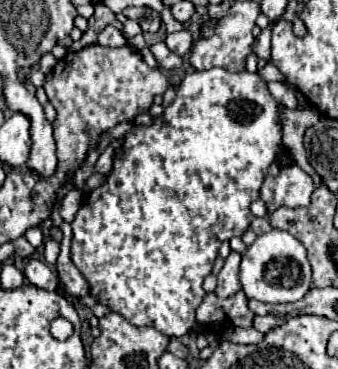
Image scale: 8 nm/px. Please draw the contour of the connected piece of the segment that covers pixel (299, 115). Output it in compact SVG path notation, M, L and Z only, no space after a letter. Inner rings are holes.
M308 106L304 110L298 110L298 108L296 110L288 110L288 108L284 108L282 120L284 120L284 128L282 128L284 146L290 150L294 162L314 180L314 184L322 186L322 178L310 166L306 150L304 150L304 144L302 144L306 128L310 128L312 124L316 124L320 120L320 112L316 108L312 108L312 106Z

